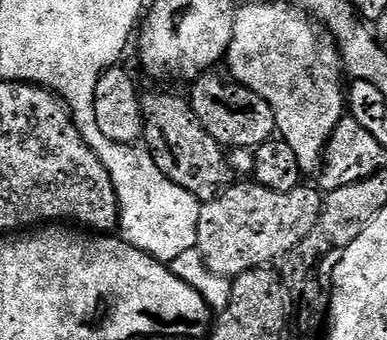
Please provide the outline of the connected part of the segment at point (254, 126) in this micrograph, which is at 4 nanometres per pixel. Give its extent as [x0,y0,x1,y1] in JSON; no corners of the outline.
[190,71,278,150]

